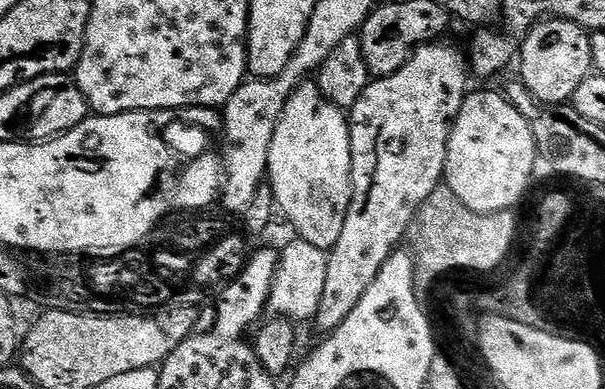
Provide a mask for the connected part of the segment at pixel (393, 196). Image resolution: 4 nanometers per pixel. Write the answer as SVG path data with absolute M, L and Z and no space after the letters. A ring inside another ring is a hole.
M443 43L421 45L407 64L391 76L372 80L356 105L349 111L353 168L359 176L353 183L353 197L346 215L343 233L328 254L328 271L318 311L314 317L322 333L338 329L359 304L357 297L371 277L377 277L384 263L399 247L399 241L410 230L421 206L442 184L448 157L449 134L452 123L462 107L459 91L445 85L445 48ZM385 157L385 201L373 201L367 193L375 184L375 173Z

